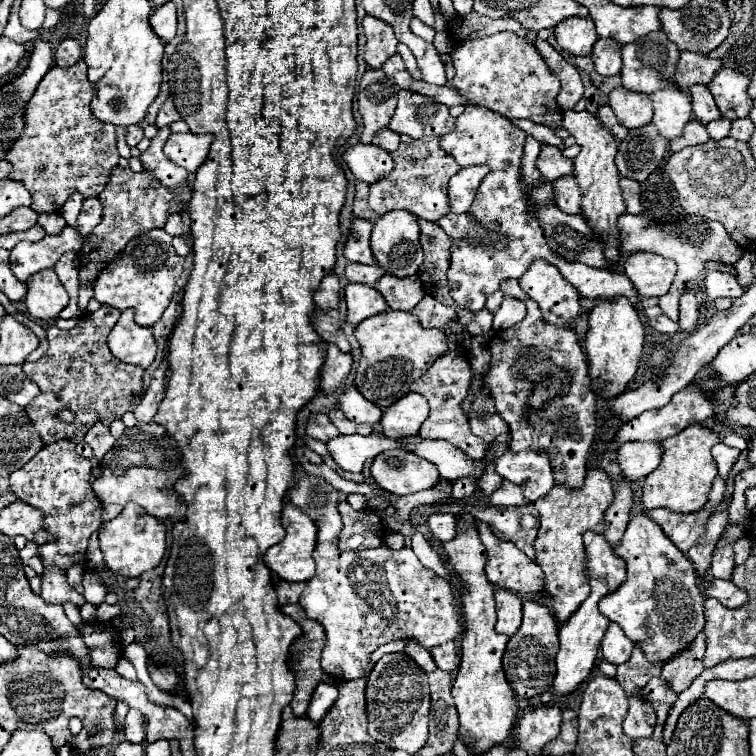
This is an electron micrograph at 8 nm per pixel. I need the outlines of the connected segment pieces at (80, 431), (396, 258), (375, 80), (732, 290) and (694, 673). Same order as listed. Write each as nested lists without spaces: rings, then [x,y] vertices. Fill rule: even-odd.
[[[100,306],[100,310],[80,316],[80,324],[72,330],[50,326],[48,352],[38,362],[24,362],[24,374],[40,388],[40,394],[32,400],[32,404],[28,404],[26,414],[34,422],[44,444],[52,444],[62,438],[82,442],[92,424],[102,422],[110,426],[110,422],[120,420],[124,412],[134,412],[138,406],[144,370],[116,360],[106,344],[106,338],[118,318],[120,310],[112,306]],[[64,406],[76,412],[74,424],[62,424],[56,418],[56,412]]]
[[[392,210],[392,212],[386,212],[384,216],[380,216],[374,222],[370,248],[372,248],[376,264],[382,266],[386,274],[406,278],[406,276],[412,276],[412,274],[418,272],[418,268],[422,264],[422,258],[424,258],[422,248],[418,246],[418,242],[420,242],[420,232],[418,232],[416,216],[406,212],[406,210]]]
[[[366,70],[358,90],[358,112],[362,116],[360,142],[372,144],[376,130],[386,128],[398,102],[396,82],[384,70]]]
[[[710,272],[706,276],[706,294],[712,300],[716,300],[720,296],[740,298],[744,292],[746,292],[746,288],[738,284],[734,274],[728,274],[728,272]]]
[[[700,632],[688,650],[684,650],[680,656],[676,656],[676,660],[670,660],[666,664],[662,678],[668,680],[668,686],[672,686],[674,692],[686,690],[692,684],[692,680],[702,674],[704,648],[706,648],[706,636]]]

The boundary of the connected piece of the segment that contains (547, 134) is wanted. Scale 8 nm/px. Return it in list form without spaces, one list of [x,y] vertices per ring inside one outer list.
[[[510,120],[514,126],[518,126],[518,128],[522,128],[528,136],[534,136],[538,142],[542,142],[542,144],[552,144],[552,146],[558,146],[560,150],[564,150],[566,146],[564,146],[564,142],[560,140],[560,138],[556,138],[554,136],[554,132],[550,130],[550,128],[546,128],[546,126],[542,126],[542,124],[534,124],[534,122],[530,122],[530,120]]]

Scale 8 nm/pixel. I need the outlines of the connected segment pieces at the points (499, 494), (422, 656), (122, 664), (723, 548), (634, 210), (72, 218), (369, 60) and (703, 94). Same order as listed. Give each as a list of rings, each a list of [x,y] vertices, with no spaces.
[[[504,480],[502,488],[498,488],[490,498],[482,496],[482,492],[476,492],[474,496],[480,502],[484,502],[484,504],[496,504],[496,506],[528,506],[528,502],[522,496],[522,488],[516,486],[516,484],[512,484],[512,482],[508,482],[508,480]]]
[[[408,640],[404,652],[406,652],[406,654],[408,654],[408,656],[410,656],[410,658],[424,670],[424,672],[432,672],[432,670],[436,670],[436,664],[434,664],[430,652],[428,652],[426,648],[422,648],[420,644],[416,644],[416,640]]]
[[[120,658],[120,660],[118,660],[118,664],[116,664],[116,672],[118,672],[122,678],[126,678],[126,680],[138,680],[138,678],[136,678],[136,670],[134,670],[134,666],[132,666],[126,658]]]
[[[720,538],[714,552],[712,552],[712,566],[710,572],[714,578],[724,578],[730,580],[734,570],[734,552],[732,552],[732,544],[726,538]]]
[[[628,178],[620,180],[620,188],[622,188],[622,198],[626,202],[628,214],[640,214],[642,212],[642,204],[640,204],[640,184]]]
[[[74,192],[74,194],[66,200],[64,208],[61,208],[60,210],[61,215],[63,215],[64,220],[66,220],[66,223],[74,229],[77,228],[78,214],[80,214],[83,200],[84,198],[81,194]]]
[[[364,16],[362,20],[362,28],[366,34],[366,52],[364,52],[364,60],[368,64],[368,68],[382,68],[382,64],[396,54],[396,36],[390,28],[390,24],[372,18],[372,16]]]
[[[704,84],[692,86],[690,94],[692,94],[692,106],[694,106],[696,120],[700,120],[702,124],[708,124],[708,122],[720,118],[720,110],[718,110],[712,94],[708,92],[708,88]]]

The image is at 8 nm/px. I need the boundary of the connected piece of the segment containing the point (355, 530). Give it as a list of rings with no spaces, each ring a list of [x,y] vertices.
[[[340,502],[338,510],[344,520],[344,530],[338,544],[342,550],[378,548],[382,544],[384,524],[378,512],[372,508],[354,510],[348,502]]]

